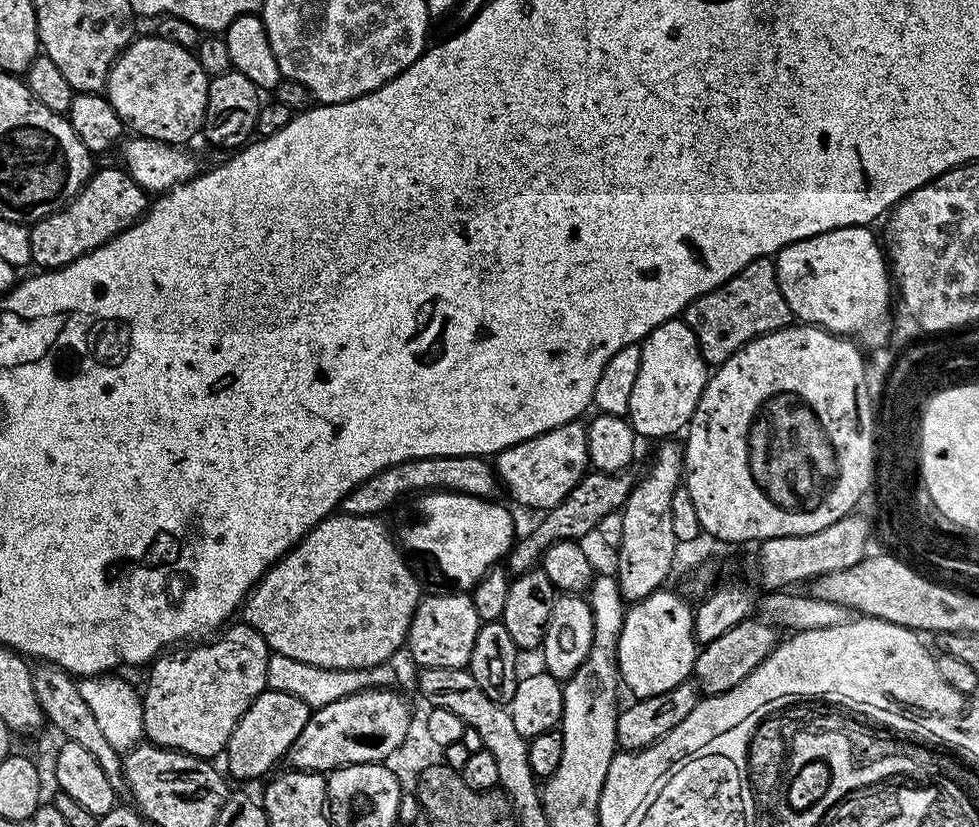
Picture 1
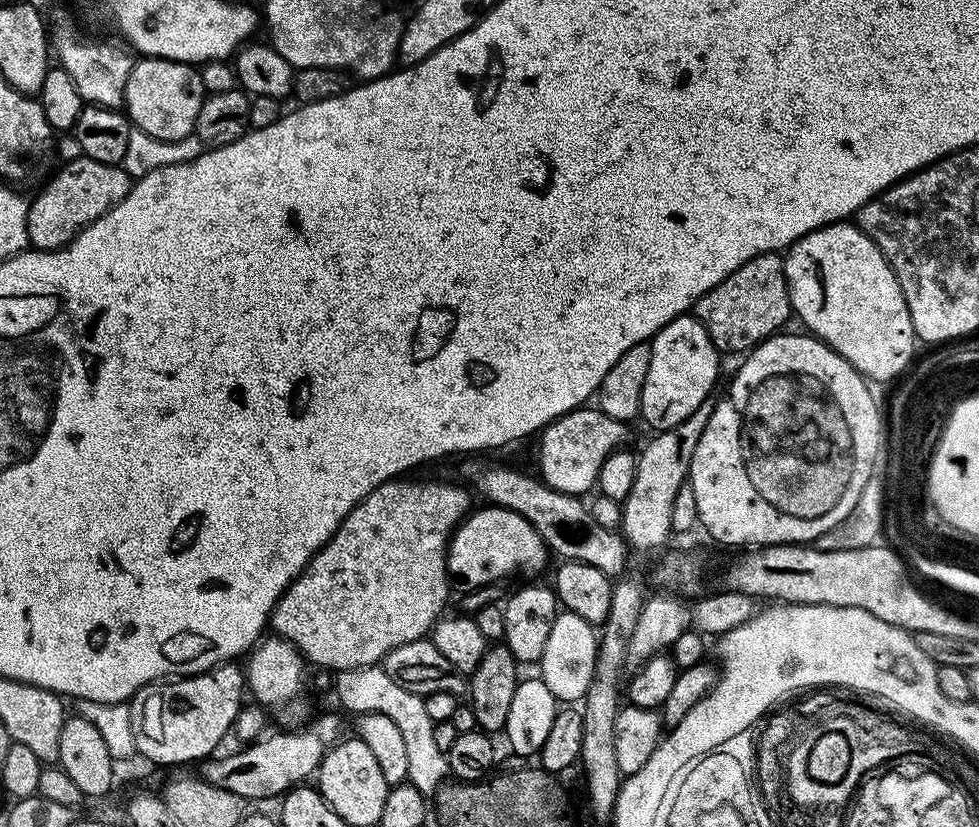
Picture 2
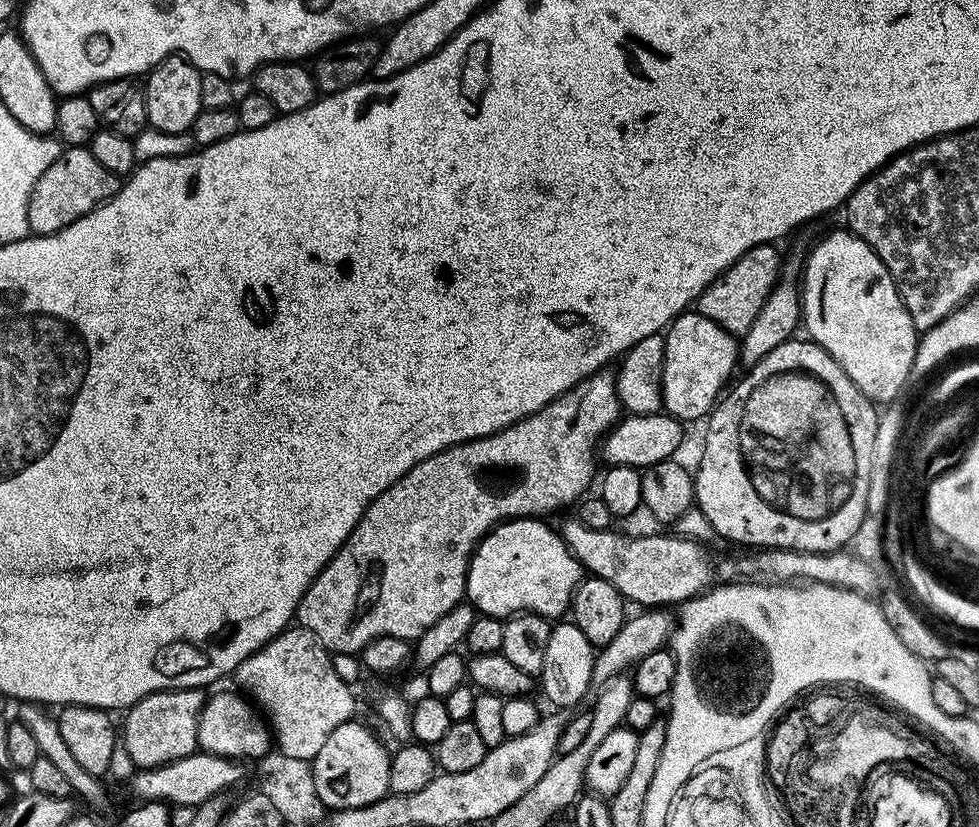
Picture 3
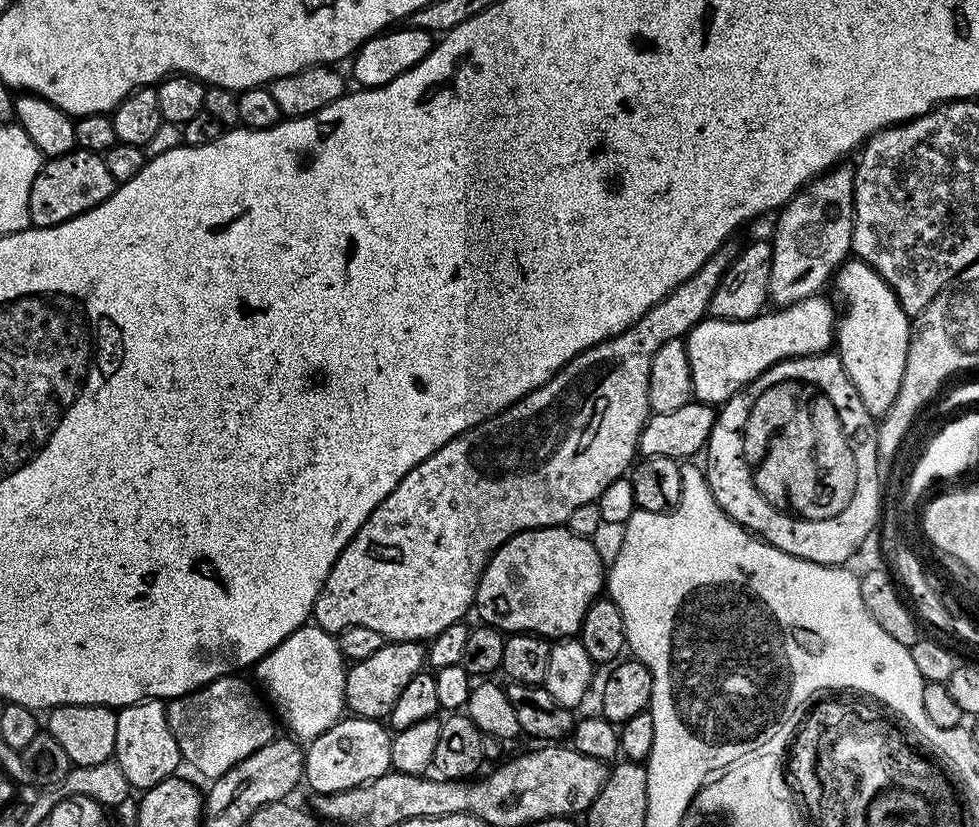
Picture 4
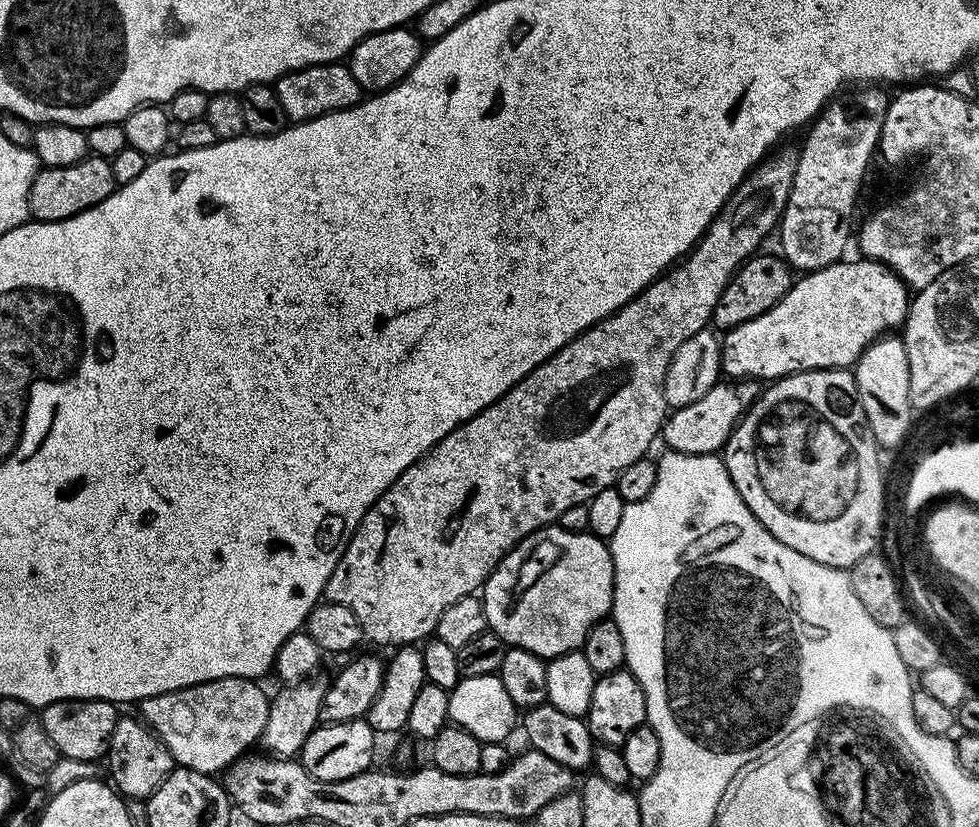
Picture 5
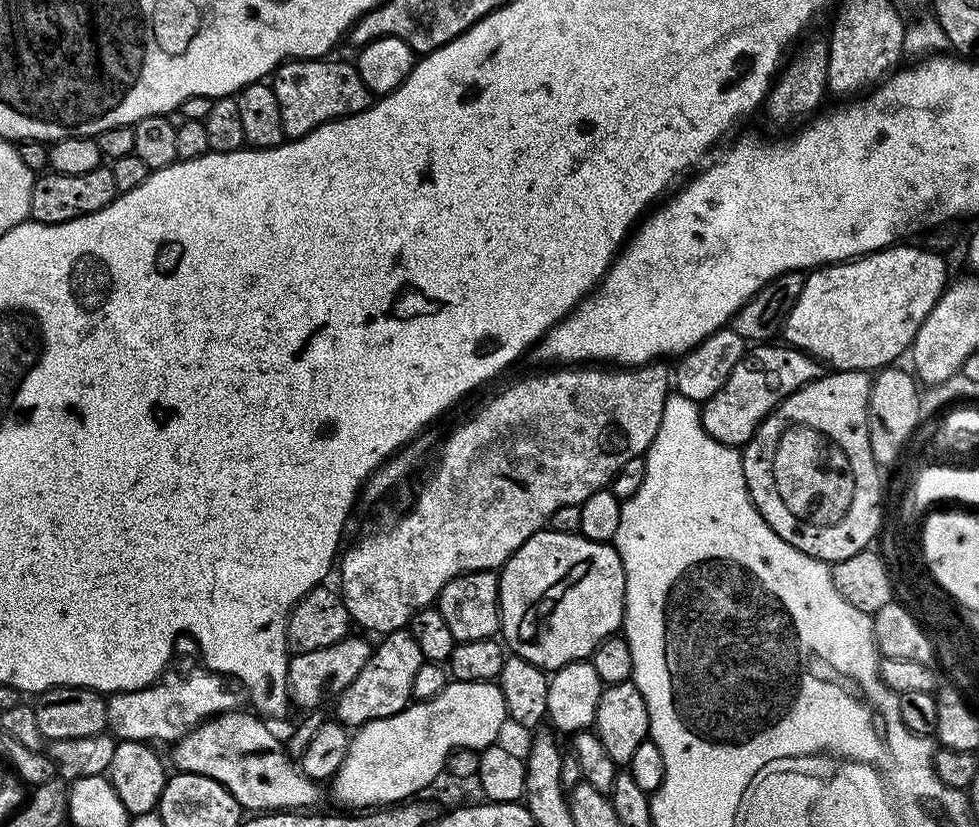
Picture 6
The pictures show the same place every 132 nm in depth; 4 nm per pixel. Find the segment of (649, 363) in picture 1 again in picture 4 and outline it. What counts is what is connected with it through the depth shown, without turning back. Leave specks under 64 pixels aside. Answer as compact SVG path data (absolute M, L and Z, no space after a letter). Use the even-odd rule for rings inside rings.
M817 294L810 298L802 298L802 302L794 302L765 311L752 320L717 320L705 318L692 327L686 337L688 357L690 358L690 378L692 394L699 403L713 406L723 405L736 392L741 392L750 382L757 380L766 369L784 360L796 360L799 356L818 356L833 347L838 327L838 312L832 309L827 295Z

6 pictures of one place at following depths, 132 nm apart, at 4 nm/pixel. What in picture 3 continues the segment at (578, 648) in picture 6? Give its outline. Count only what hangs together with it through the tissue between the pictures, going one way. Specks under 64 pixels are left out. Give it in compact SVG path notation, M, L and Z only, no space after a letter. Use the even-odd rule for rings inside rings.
M521 518L506 520L496 525L480 540L480 545L472 552L472 560L468 564L467 603L477 613L497 618L507 618L513 614L536 612L539 616L560 618L569 611L576 585L582 579L580 563L566 546L555 527L547 528L540 518Z

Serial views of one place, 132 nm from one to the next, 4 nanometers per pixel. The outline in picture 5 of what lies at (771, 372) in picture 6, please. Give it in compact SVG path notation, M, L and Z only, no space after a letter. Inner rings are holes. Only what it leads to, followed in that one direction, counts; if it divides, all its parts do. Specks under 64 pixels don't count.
M751 378L716 384L710 390L706 390L706 394L698 398L698 402L690 402L690 406L675 409L665 419L662 440L668 443L667 447L673 452L691 456L710 456L719 453L730 438L732 429L744 417L761 391L761 385Z

